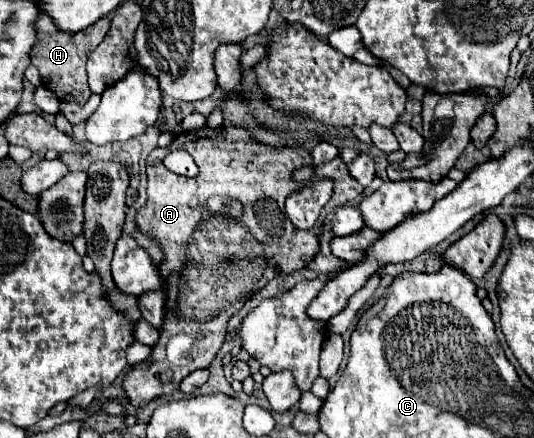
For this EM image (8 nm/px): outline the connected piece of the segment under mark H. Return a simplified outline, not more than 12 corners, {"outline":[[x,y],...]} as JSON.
{"outline":[[41,16],[31,52],[43,84],[61,102],[83,106],[91,90],[87,54],[101,44],[109,18],[85,38]]}

